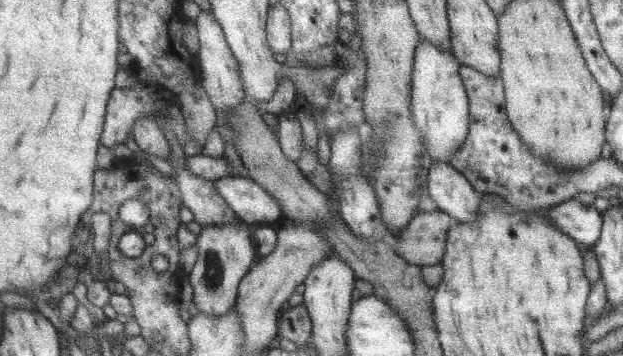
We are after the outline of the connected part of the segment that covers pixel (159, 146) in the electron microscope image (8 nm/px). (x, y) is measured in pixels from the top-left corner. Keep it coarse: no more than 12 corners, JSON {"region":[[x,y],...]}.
{"region":[[142,118],[134,133],[139,147],[169,160],[173,146],[161,124]]}

